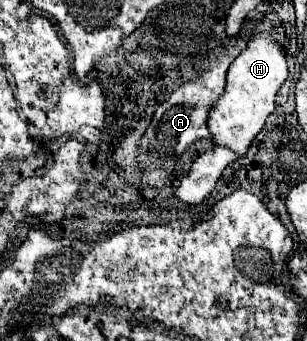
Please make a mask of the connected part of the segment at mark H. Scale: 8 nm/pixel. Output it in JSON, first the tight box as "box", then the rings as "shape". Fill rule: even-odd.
{"box":[208,30,288,154],"shape":[[[256,30],[246,50],[230,64],[224,94],[214,102],[208,118],[208,128],[216,144],[228,146],[236,154],[244,154],[254,136],[264,128],[266,118],[276,108],[276,94],[288,76],[288,64],[282,44],[276,42],[272,30]]]}

